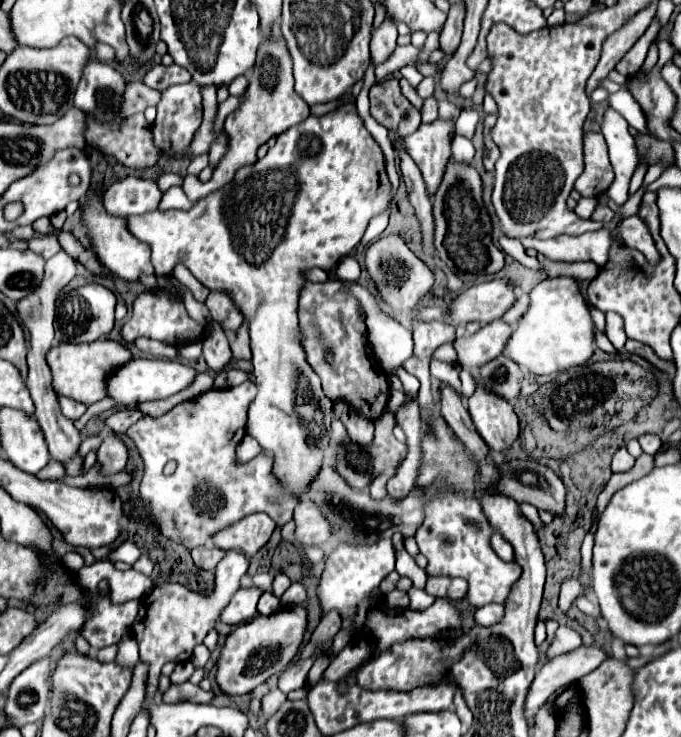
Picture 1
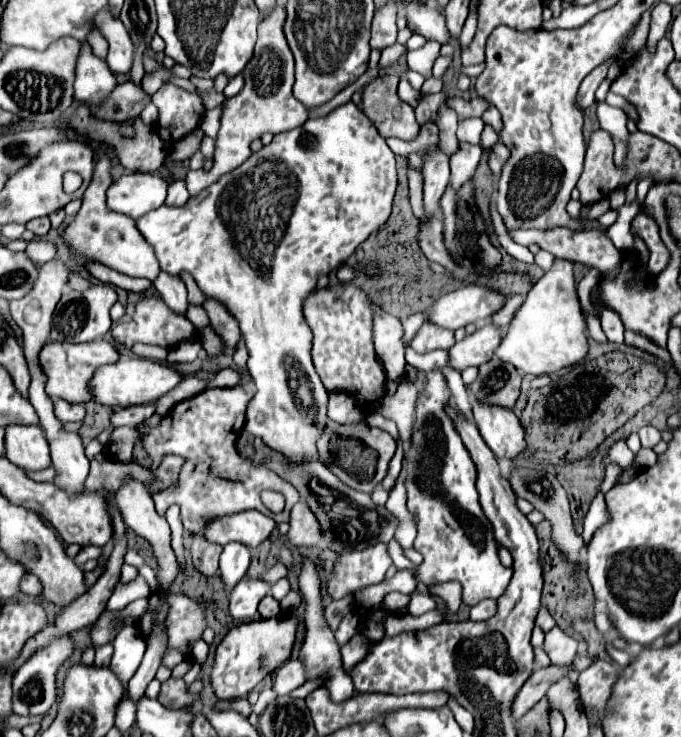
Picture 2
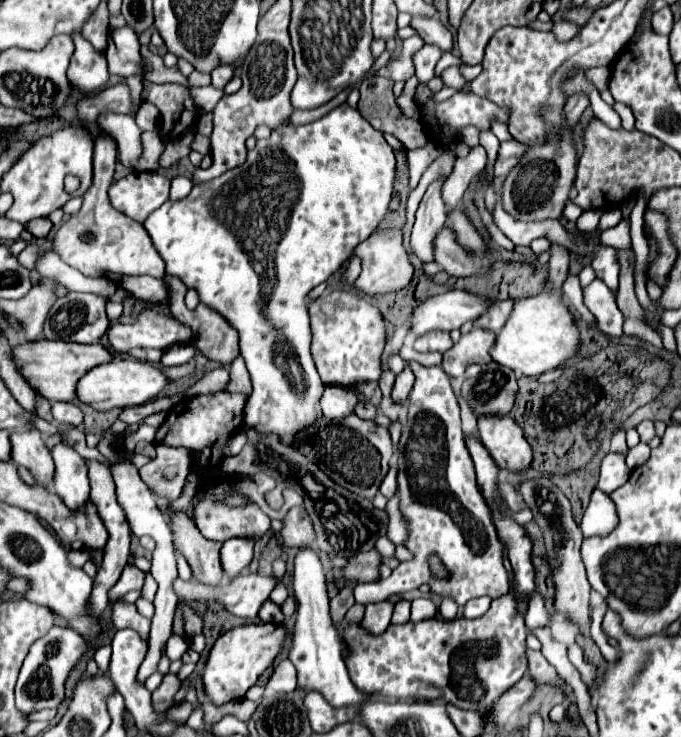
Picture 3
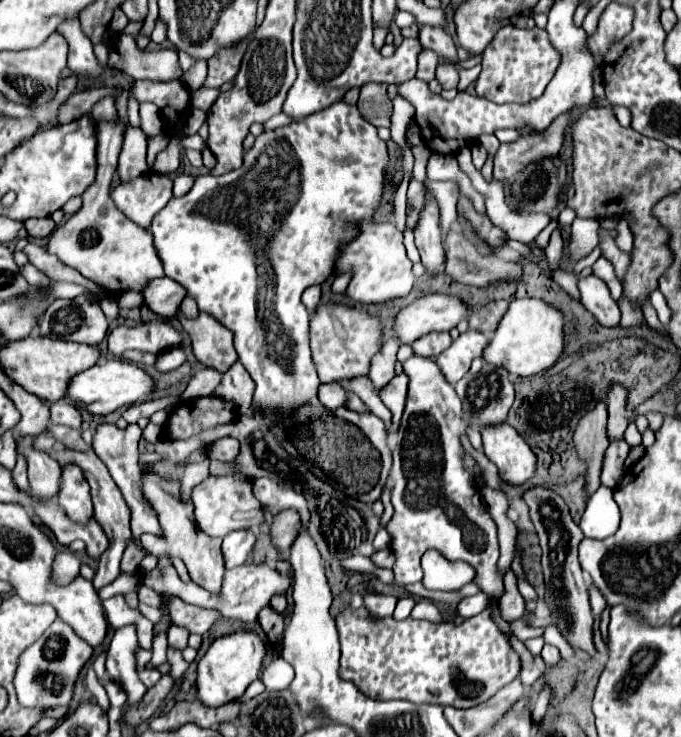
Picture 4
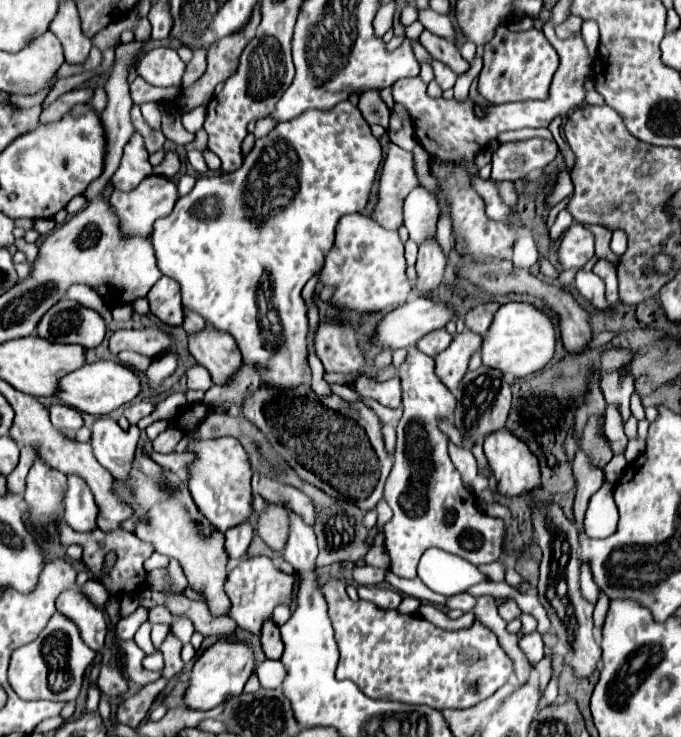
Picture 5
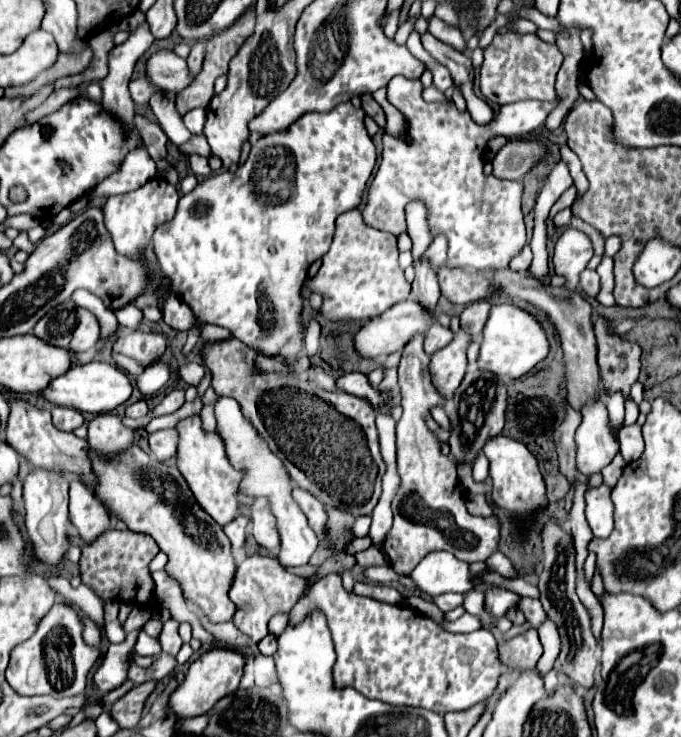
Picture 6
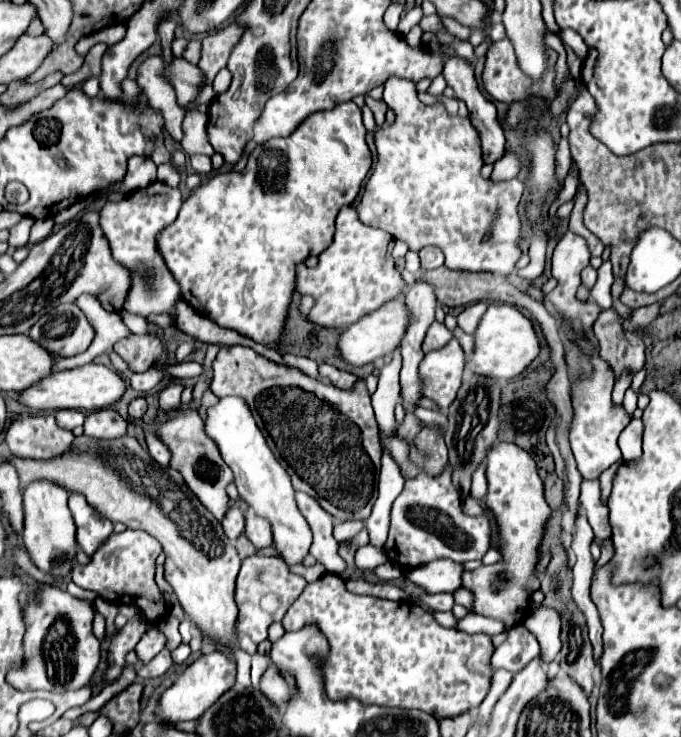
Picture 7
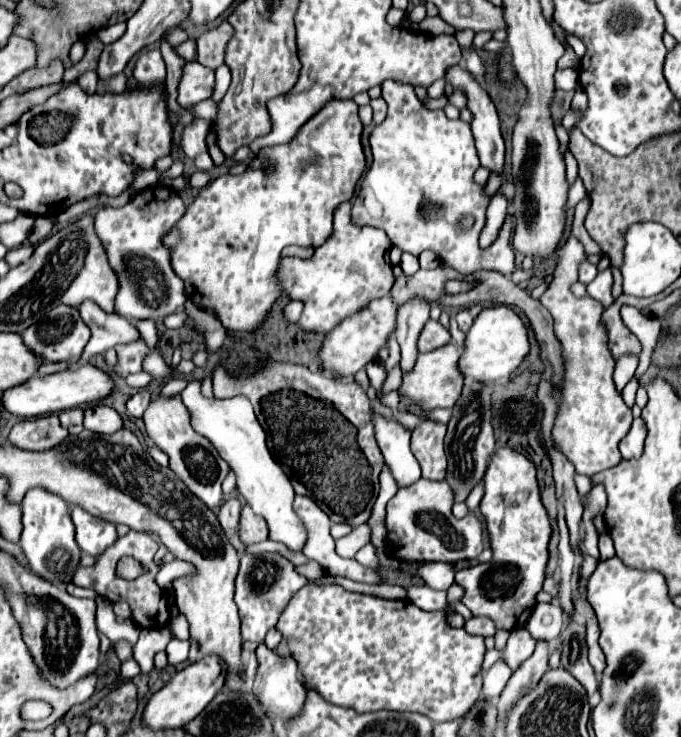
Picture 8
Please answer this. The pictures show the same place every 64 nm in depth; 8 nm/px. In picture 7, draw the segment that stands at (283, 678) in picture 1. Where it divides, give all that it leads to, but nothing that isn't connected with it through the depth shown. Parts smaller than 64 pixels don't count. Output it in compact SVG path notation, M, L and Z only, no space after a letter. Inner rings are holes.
M254 654L252 656L252 686L260 686L260 678L264 676L264 672L270 666L270 658L262 656L262 654Z

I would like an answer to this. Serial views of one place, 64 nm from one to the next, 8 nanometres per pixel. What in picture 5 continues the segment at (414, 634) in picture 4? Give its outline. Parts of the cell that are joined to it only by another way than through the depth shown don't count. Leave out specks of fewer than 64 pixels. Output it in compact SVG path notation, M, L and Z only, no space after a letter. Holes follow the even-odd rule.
M336 578L324 584L324 596L340 650L336 678L352 680L368 698L426 704L438 710L468 708L492 696L514 674L514 664L496 634L480 620L470 628L444 630L412 614L378 610L364 600L352 602Z

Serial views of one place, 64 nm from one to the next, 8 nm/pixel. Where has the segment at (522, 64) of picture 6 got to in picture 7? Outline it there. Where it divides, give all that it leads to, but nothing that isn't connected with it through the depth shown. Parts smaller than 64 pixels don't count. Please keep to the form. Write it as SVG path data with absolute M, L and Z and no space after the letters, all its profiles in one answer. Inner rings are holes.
M508 38L500 40L500 42L492 42L492 46L486 52L486 64L484 64L484 72L482 72L482 80L484 80L484 90L490 98L498 100L498 102L516 102L516 100L526 100L526 98L543 98L551 100L556 98L556 88L554 88L554 80L556 80L556 60L558 60L558 52L548 48L548 66L546 72L542 74L540 80L532 80L530 76L524 76L524 72L518 66L518 58L514 52L514 46Z

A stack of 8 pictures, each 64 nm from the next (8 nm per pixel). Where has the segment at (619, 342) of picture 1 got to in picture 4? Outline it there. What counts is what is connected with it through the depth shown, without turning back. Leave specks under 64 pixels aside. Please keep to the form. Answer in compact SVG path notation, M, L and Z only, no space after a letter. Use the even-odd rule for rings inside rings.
M598 276L578 278L578 288L582 304L604 328L616 328L620 324L620 310L616 300L612 300L608 286Z

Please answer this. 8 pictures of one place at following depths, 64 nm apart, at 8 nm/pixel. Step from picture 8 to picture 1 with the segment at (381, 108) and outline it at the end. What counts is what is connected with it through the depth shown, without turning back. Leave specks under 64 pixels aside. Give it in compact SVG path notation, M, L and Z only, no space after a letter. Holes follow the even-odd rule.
M394 76L370 88L370 114L400 138L410 136L420 126L420 112L400 92Z

